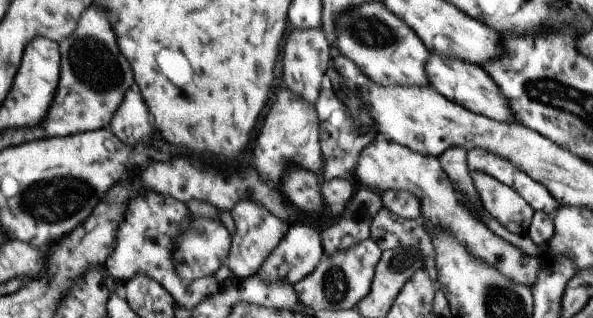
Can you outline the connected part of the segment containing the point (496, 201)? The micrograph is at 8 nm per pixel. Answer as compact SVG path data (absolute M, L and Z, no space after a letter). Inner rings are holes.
M479 171L468 173L482 209L507 232L526 236L533 211L523 199L509 187Z

